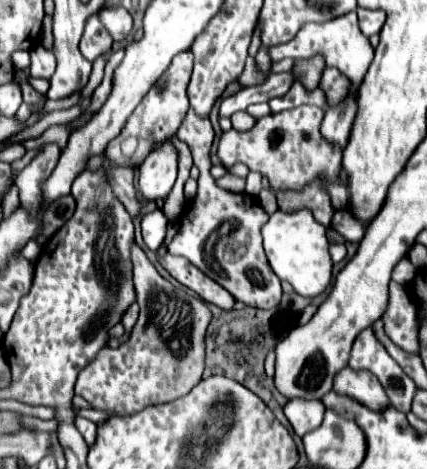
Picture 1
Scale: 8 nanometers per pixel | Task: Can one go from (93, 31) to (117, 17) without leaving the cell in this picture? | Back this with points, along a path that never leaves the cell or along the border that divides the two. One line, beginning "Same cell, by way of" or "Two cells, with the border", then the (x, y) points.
Two cells, with the border (99, 12), (99, 17), (101, 17), (102, 24), (106, 27), (106, 30), (108, 30), (108, 32), (111, 34), (111, 37), (115, 40), (116, 44)

